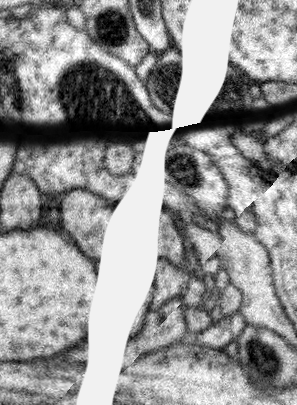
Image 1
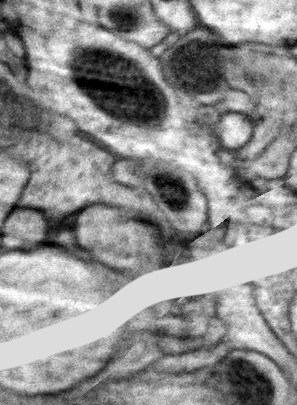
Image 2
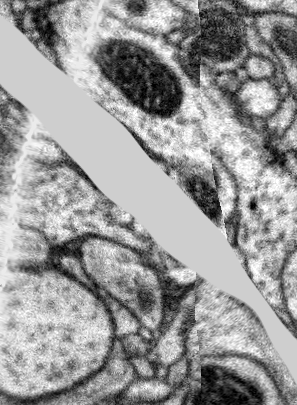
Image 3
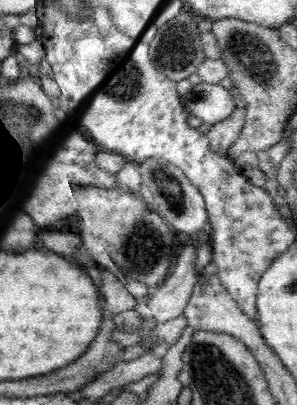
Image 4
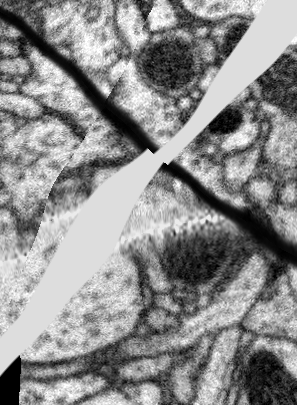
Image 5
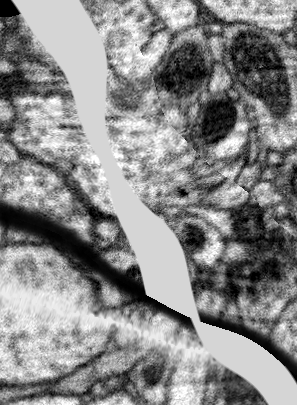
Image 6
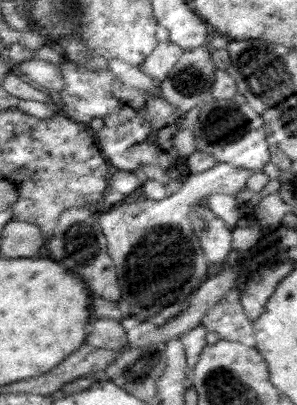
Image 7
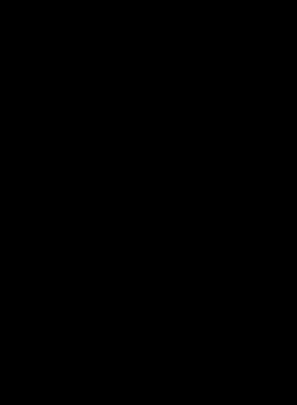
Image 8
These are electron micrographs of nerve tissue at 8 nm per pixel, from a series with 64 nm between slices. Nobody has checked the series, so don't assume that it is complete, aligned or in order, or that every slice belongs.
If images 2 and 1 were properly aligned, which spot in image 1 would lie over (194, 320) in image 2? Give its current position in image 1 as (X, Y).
(209, 286)

